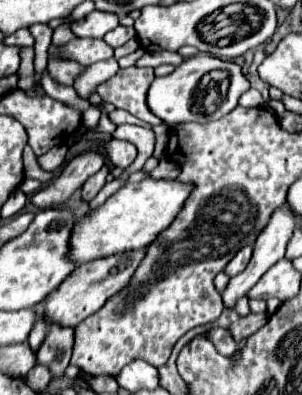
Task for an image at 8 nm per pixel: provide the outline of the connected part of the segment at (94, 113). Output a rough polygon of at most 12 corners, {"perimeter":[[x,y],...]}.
{"perimeter":[[91,104],[83,114],[82,123],[88,128],[98,125],[100,110]]}

